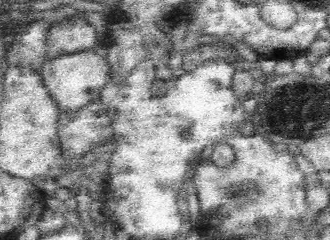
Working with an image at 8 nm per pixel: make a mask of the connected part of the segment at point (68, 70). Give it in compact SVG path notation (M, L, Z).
M89 50L46 59L38 72L43 79L45 89L50 93L61 113L76 112L94 102L111 79L107 60L102 55Z

